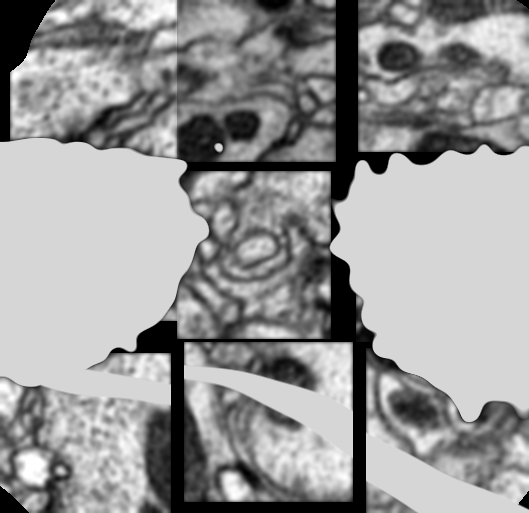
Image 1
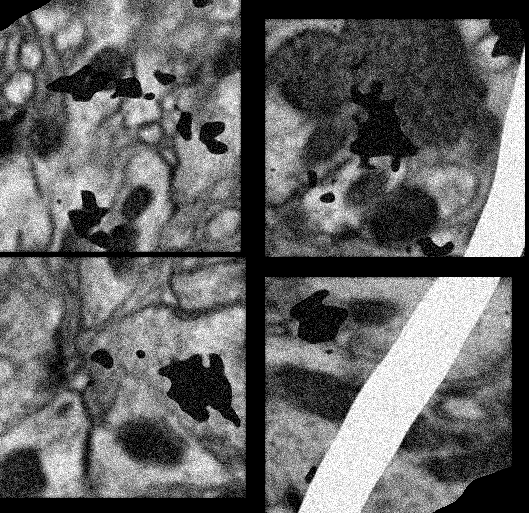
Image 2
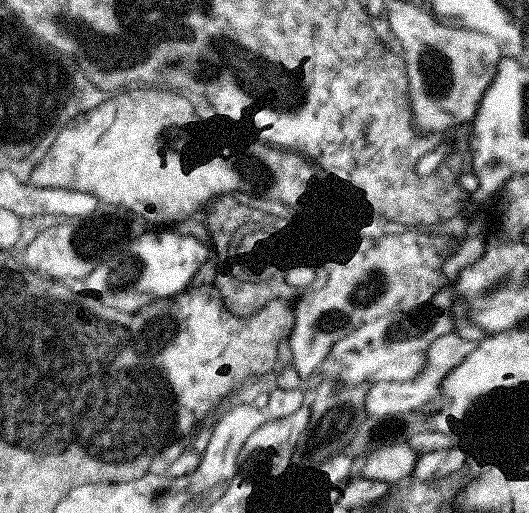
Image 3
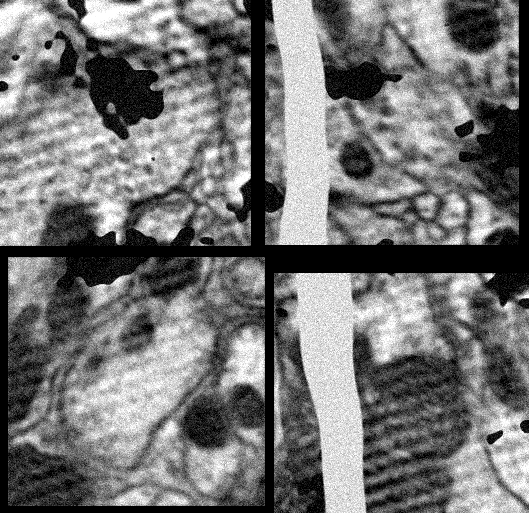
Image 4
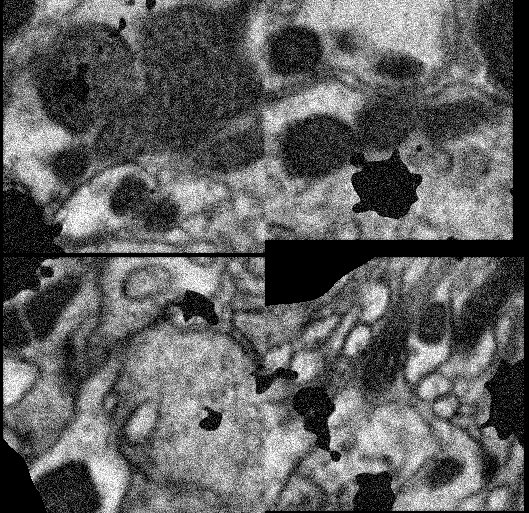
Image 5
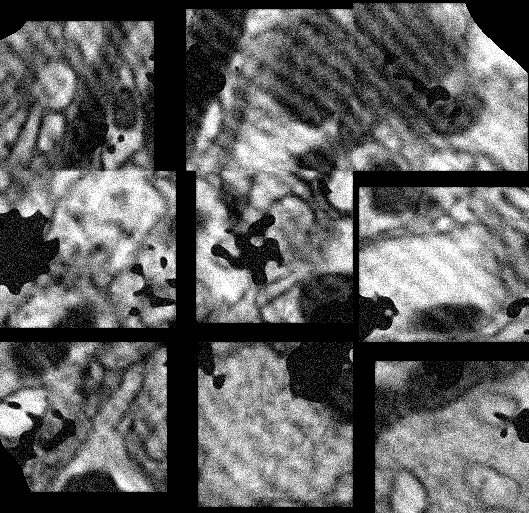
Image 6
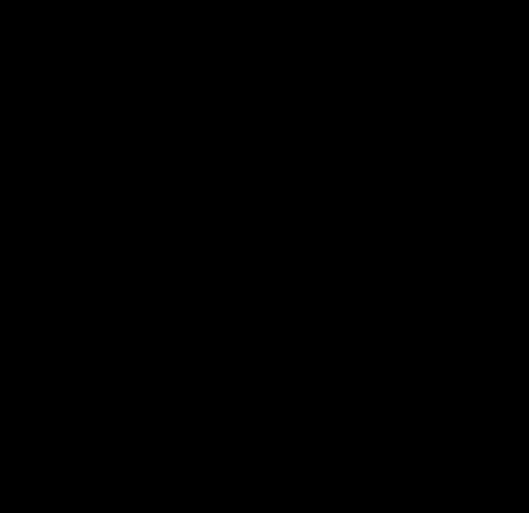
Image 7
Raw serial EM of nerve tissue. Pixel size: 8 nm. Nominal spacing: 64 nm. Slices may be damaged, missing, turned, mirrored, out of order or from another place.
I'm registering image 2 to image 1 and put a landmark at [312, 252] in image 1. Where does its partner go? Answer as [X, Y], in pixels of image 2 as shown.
[283, 212]

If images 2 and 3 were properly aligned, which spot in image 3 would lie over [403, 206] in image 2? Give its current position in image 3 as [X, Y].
[97, 251]

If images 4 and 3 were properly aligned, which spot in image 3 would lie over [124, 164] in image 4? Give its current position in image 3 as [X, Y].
[358, 148]

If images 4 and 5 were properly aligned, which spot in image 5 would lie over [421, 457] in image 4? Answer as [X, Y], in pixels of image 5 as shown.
[130, 51]

